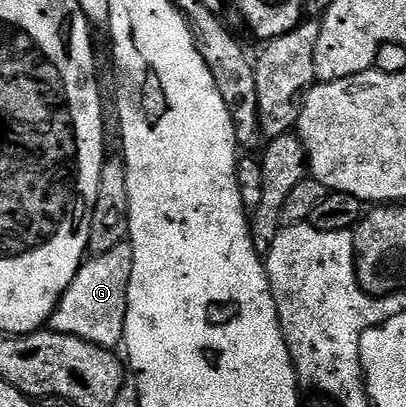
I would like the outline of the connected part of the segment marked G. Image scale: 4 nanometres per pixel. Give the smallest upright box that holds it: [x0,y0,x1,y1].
[50,241,134,347]

